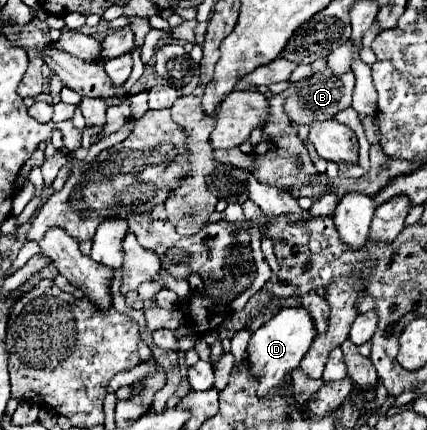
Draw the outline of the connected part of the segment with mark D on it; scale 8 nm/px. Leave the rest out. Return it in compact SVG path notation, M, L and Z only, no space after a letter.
M300 306L300 308L282 308L270 322L260 326L250 342L248 342L248 370L250 374L258 380L258 396L266 394L286 394L286 386L292 384L290 374L296 370L308 352L312 340L316 336L314 322L310 314Z

